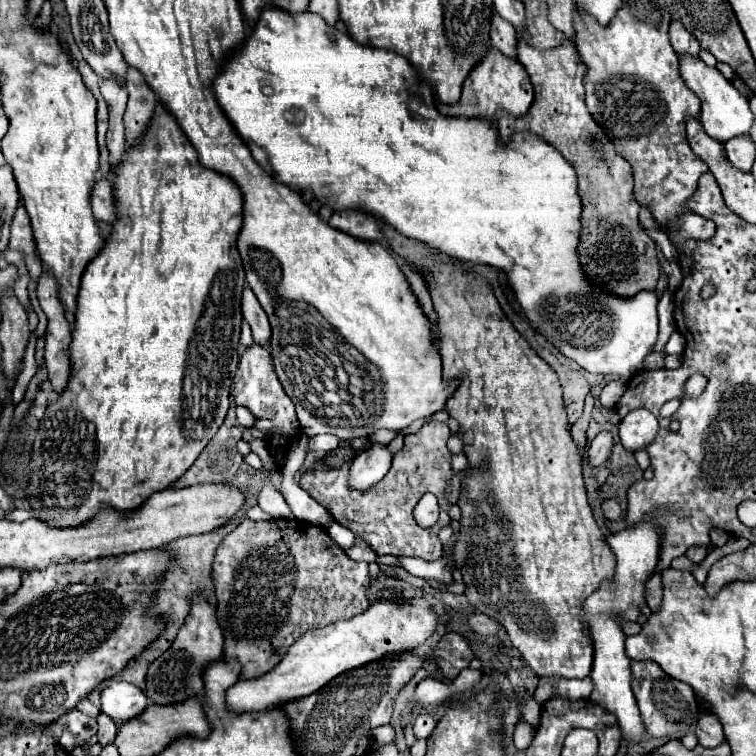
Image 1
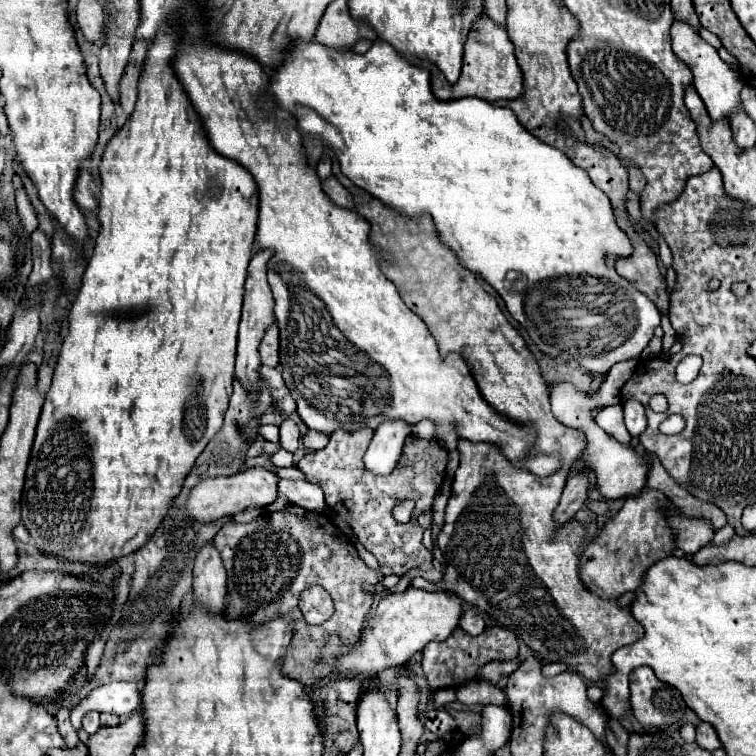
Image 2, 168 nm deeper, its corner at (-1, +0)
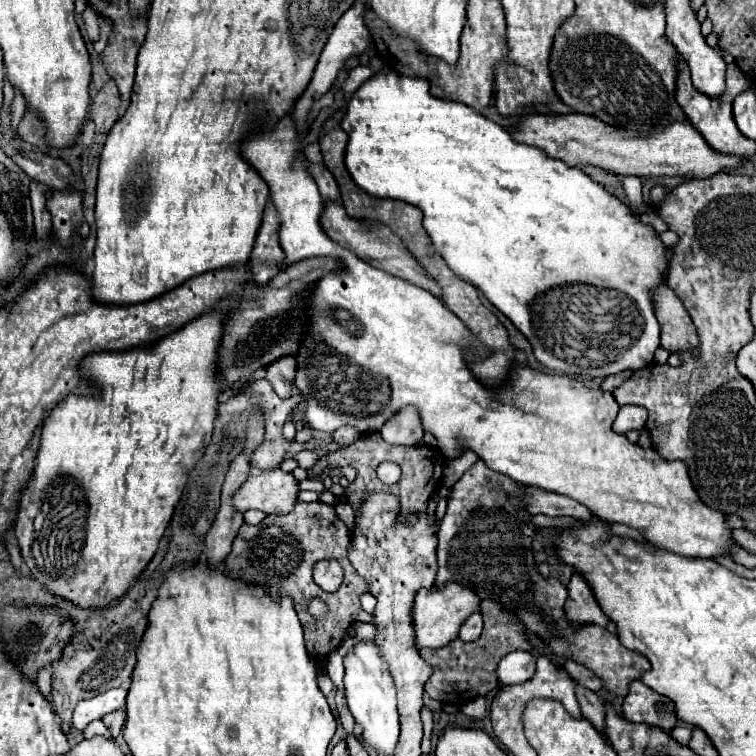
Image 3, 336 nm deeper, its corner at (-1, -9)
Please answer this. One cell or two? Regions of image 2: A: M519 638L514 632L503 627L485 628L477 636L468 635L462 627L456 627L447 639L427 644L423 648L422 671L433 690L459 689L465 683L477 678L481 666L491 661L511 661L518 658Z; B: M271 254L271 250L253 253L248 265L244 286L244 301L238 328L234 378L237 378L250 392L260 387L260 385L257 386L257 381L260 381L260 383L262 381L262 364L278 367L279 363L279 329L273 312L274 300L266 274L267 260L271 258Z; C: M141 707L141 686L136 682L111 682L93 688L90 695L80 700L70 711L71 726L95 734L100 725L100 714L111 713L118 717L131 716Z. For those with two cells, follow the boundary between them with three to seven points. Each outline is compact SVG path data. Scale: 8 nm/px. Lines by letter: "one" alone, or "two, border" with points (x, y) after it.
A: one
B: two, border (275, 323), (273, 322), (266, 327), (258, 344), (259, 359), (262, 363)
C: two, border (99, 714), (94, 710), (89, 710), (81, 718), (82, 727)

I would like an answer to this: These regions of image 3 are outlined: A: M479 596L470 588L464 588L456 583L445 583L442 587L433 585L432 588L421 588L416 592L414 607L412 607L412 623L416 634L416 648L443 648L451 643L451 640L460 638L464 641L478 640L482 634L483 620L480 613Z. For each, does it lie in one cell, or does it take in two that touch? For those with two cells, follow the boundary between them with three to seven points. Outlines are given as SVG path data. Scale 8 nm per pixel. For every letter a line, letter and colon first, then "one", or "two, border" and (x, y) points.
A: two, border (479, 611), (475, 611), (460, 626), (457, 633), (458, 636)

